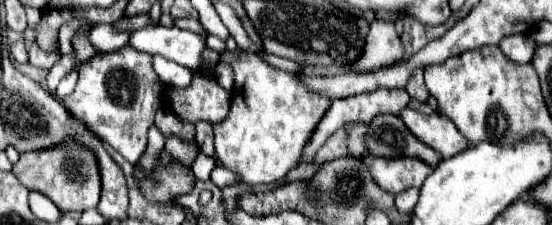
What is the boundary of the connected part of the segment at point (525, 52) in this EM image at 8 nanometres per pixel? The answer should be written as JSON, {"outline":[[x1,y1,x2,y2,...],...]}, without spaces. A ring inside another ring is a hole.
{"outline":[[513,34,501,38,499,50,515,64,529,64,535,54,535,40,529,34]]}

